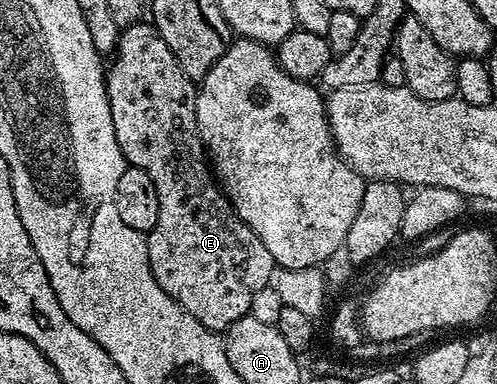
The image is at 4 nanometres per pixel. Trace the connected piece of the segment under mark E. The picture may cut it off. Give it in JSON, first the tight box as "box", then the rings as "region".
{"box":[106,22,274,334],"region":[[[148,22],[129,24],[127,28],[121,31],[120,40],[116,43],[116,50],[111,60],[112,65],[109,63],[106,68],[106,90],[110,102],[110,118],[114,122],[114,134],[118,138],[118,146],[122,150],[125,161],[129,165],[146,170],[146,174],[150,174],[150,182],[154,182],[154,190],[158,190],[158,222],[146,236],[150,270],[154,274],[158,286],[162,286],[162,290],[166,290],[166,294],[170,294],[170,298],[174,298],[174,302],[178,302],[178,306],[182,306],[191,316],[198,318],[198,322],[202,322],[202,326],[206,326],[210,331],[217,334],[223,333],[234,322],[238,322],[238,318],[249,315],[254,302],[254,294],[258,294],[258,290],[269,287],[271,280],[268,279],[272,276],[274,253],[266,250],[266,246],[262,246],[262,238],[258,238],[258,234],[254,234],[254,230],[250,230],[250,226],[246,226],[236,217],[232,210],[232,204],[228,197],[224,195],[209,161],[206,159],[204,144],[198,134],[198,118],[196,117],[197,85],[185,74],[182,66],[178,66],[174,54],[170,54],[170,46],[166,46],[166,42],[162,42],[156,27]]]}

